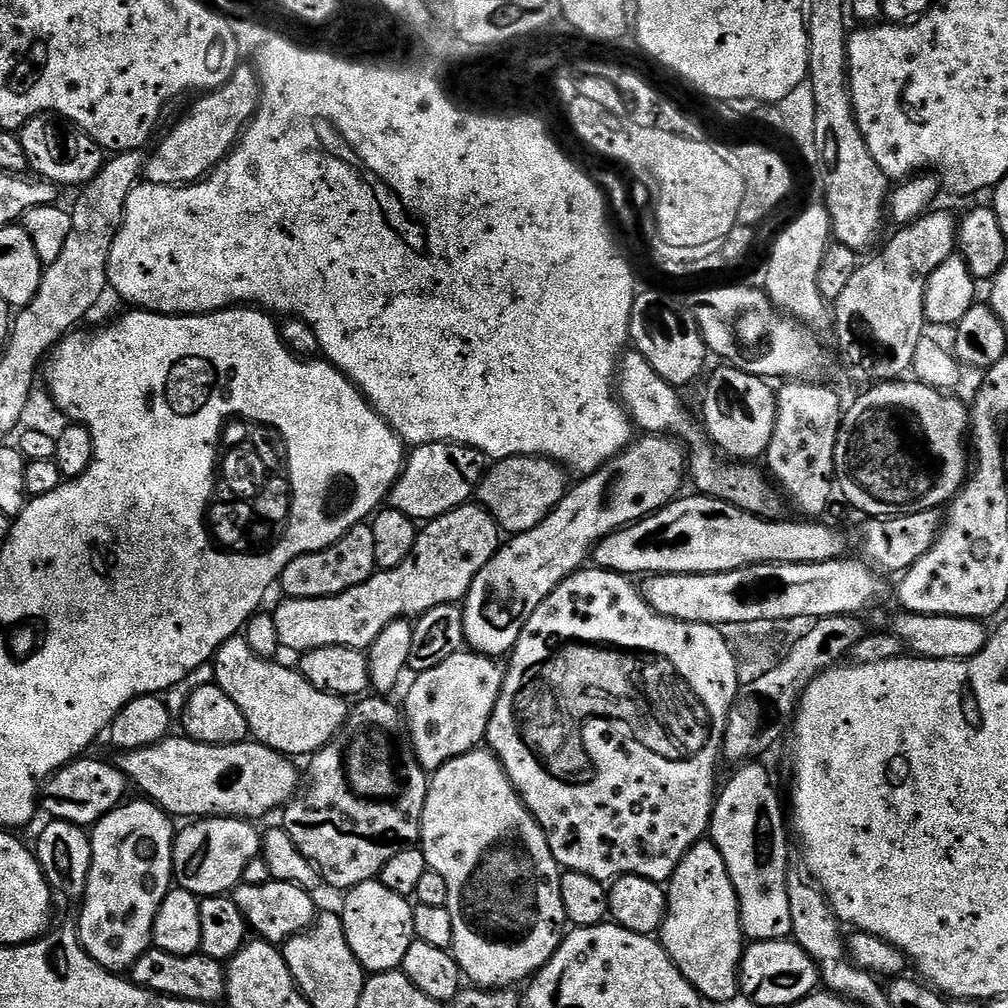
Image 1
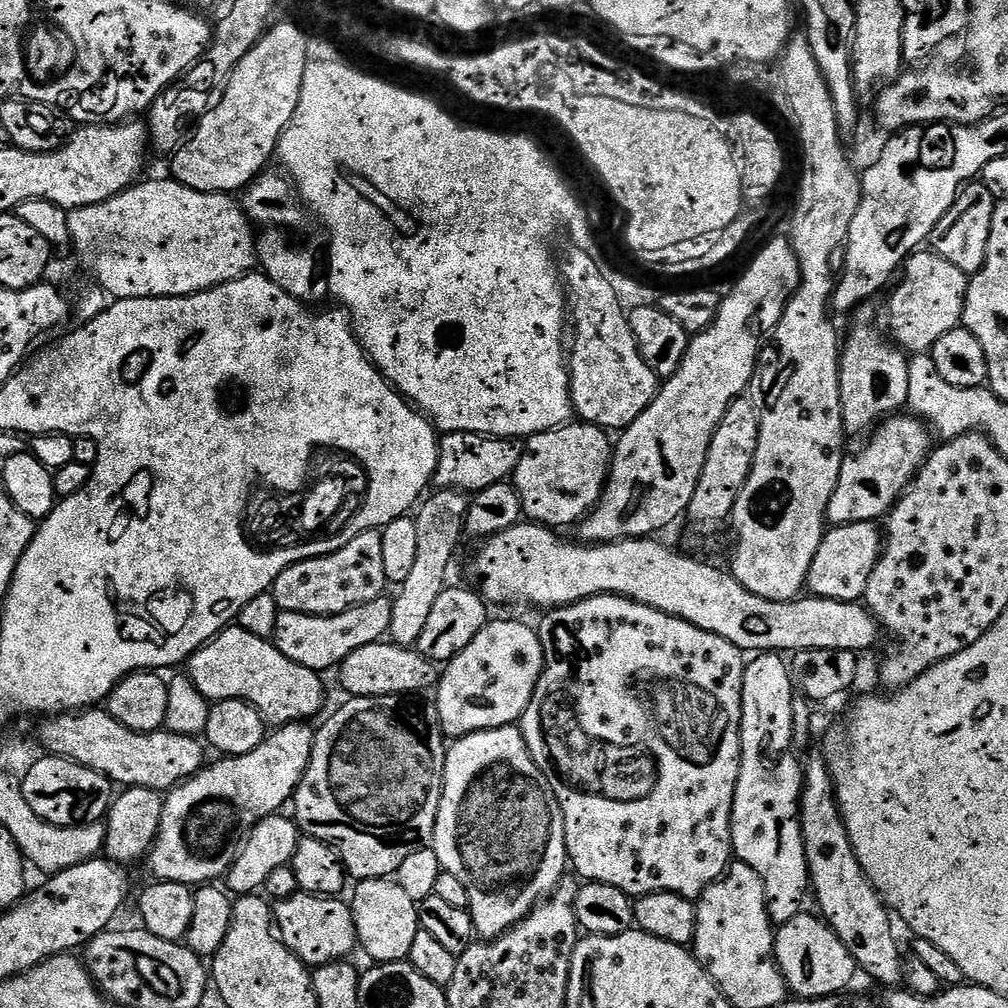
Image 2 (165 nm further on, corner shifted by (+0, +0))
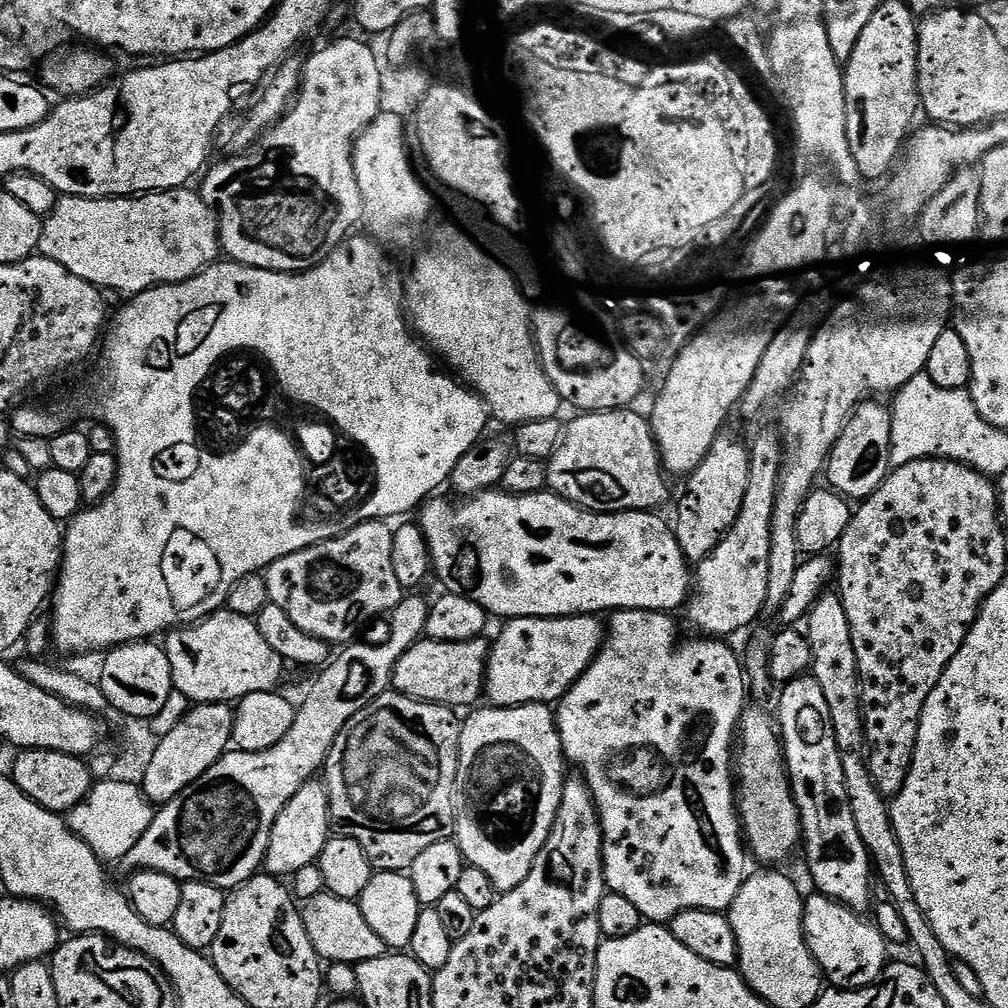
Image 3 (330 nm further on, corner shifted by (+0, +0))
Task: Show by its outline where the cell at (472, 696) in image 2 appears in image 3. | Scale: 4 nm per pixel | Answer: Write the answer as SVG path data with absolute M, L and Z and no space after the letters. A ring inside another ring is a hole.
M595 615L517 616L491 641L484 692L489 705L521 708L523 704L555 705L572 687L604 645L606 628Z

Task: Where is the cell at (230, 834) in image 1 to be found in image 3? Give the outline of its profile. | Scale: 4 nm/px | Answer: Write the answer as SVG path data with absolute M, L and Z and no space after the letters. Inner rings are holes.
M313 778L300 787L294 798L290 798L290 802L274 822L263 862L267 875L291 878L295 872L302 870L302 866L317 863L328 839L330 839L328 791L324 789L319 779Z

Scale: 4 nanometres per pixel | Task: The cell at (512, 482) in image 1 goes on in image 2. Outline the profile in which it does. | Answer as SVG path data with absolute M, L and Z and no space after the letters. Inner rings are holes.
M569 422L560 428L551 428L527 437L524 453L518 462L516 471L510 480L516 486L516 493L520 499L521 513L529 521L543 524L553 530L561 530L567 524L575 525L584 519L604 492L604 484L608 481L608 472L612 468L613 441L608 441L609 433L596 424L583 422Z

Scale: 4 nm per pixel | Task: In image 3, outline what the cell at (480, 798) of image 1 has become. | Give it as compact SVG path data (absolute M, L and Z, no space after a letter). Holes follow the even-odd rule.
M523 704L521 708L497 708L495 706L484 706L481 712L476 712L467 721L463 721L460 729L460 757L458 758L458 774L456 775L456 834L455 842L460 847L460 853L464 855L468 864L478 866L486 878L496 888L497 893L503 894L514 890L530 874L542 846L550 838L550 830L556 821L558 806L562 802L564 785L566 783L566 761L564 758L564 747L560 741L560 735L556 729L556 718L553 709L546 704Z

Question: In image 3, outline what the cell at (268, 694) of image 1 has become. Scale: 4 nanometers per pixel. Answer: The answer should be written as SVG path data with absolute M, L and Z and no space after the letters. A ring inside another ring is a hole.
M221 610L191 626L181 626L167 633L166 640L175 691L186 694L189 702L239 702L250 694L275 692L281 687L286 662L270 650L251 616Z

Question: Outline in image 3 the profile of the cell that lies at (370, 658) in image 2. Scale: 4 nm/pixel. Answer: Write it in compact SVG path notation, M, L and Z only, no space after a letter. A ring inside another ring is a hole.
M422 638L392 669L391 687L395 691L415 700L425 700L427 704L446 704L453 710L461 710L484 692L484 671L488 669L487 639L470 642L438 642Z

